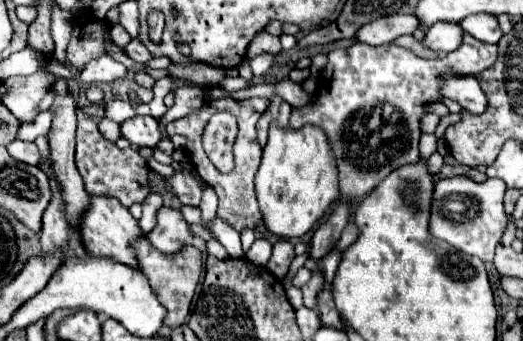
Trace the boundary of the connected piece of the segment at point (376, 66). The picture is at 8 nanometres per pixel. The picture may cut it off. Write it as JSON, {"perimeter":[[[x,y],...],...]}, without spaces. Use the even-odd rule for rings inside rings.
{"perimeter":[[[464,35],[464,43],[458,51],[448,53],[444,59],[422,59],[416,53],[412,53],[406,47],[388,43],[380,47],[370,47],[366,43],[352,43],[350,47],[340,47],[328,53],[328,65],[332,69],[332,75],[328,79],[328,69],[320,73],[318,81],[318,91],[316,97],[304,105],[304,107],[294,107],[290,115],[290,127],[300,129],[306,123],[312,123],[320,129],[324,129],[328,137],[328,145],[332,151],[332,157],[338,167],[338,179],[340,179],[340,195],[346,199],[354,197],[364,197],[370,193],[392,169],[398,169],[400,165],[418,161],[418,141],[420,141],[420,119],[424,117],[424,105],[442,101],[440,93],[440,79],[446,77],[450,71],[460,77],[478,77],[484,69],[492,67],[496,61],[496,45],[488,45],[482,41],[472,39],[470,35]],[[384,107],[392,107],[392,115],[388,121],[382,121],[382,111]],[[372,109],[380,111],[380,123],[358,123],[358,111]]]}

